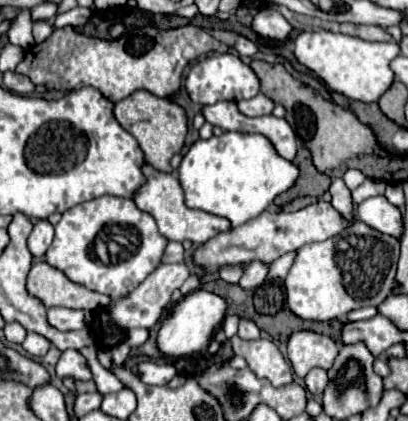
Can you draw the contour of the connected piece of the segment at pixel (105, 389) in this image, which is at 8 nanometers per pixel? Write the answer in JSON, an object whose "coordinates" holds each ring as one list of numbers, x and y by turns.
{"coordinates":[[81,349,81,353,85,353,87,361,89,361,89,367,91,367,91,373,93,373,93,381,97,385,97,391,101,395,107,395,107,393,117,393,123,389,123,383,113,375,109,373,107,369,103,369,95,357,95,349]]}

